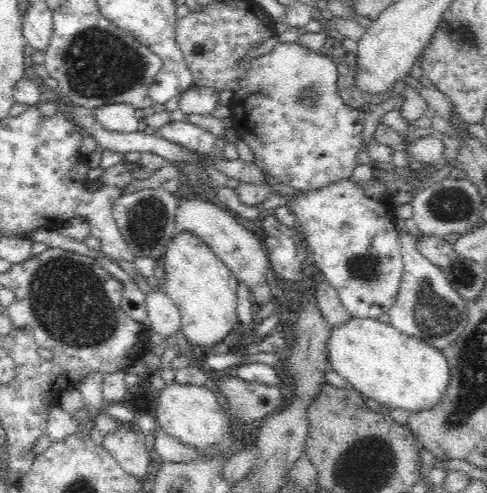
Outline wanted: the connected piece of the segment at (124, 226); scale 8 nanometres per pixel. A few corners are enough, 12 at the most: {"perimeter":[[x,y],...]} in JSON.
{"perimeter":[[144,188],[112,204],[134,256],[160,263],[176,234],[177,197]]}

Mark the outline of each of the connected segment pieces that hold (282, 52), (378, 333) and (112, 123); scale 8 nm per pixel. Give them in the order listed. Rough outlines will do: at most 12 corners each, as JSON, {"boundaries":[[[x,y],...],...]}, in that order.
{"boundaries":[[[279,42],[231,93],[256,166],[299,191],[352,176],[366,113],[337,64]],[[378,319],[330,328],[330,368],[388,408],[444,398],[441,350]],[[130,104],[92,109],[106,130],[131,133],[143,127]]]}

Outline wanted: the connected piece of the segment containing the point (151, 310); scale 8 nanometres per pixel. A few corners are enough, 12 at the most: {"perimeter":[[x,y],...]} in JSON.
{"perimeter":[[164,289],[146,296],[150,328],[180,334],[179,310]]}

